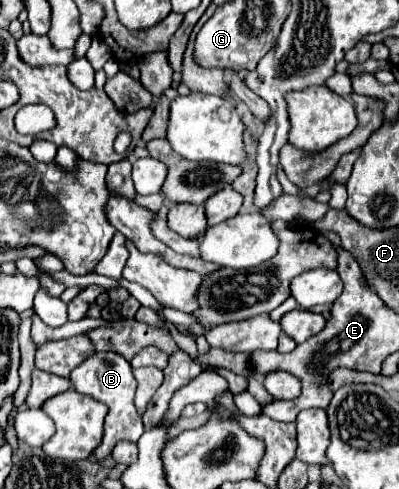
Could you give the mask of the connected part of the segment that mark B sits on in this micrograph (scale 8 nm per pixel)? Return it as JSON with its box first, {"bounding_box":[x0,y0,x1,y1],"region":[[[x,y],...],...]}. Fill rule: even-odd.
{"bounding_box":[69,352,143,462],"region":[[[95,352],[93,356],[89,356],[85,362],[81,362],[69,376],[73,390],[87,394],[103,404],[107,404],[109,412],[105,416],[105,434],[101,444],[95,448],[93,458],[97,462],[101,462],[103,458],[107,458],[111,454],[111,450],[115,448],[117,442],[127,440],[127,442],[137,442],[139,436],[143,434],[143,422],[141,422],[141,414],[137,412],[135,404],[133,404],[133,396],[135,396],[135,378],[133,378],[133,368],[131,364],[119,356],[119,354],[111,354],[111,352]]]}

